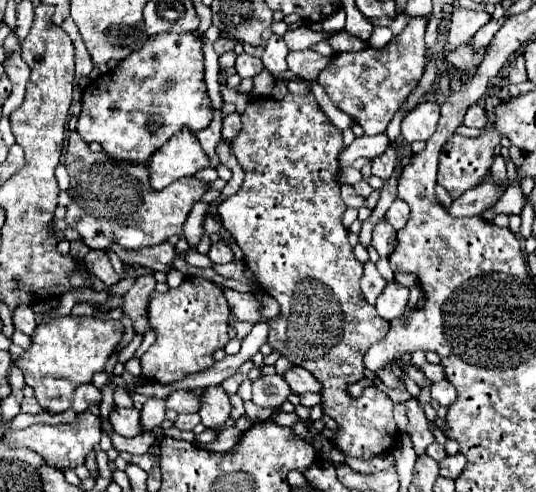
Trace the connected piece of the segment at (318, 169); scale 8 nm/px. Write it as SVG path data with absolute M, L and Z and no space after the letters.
M288 93L280 101L272 97L254 99L242 113L242 129L232 141L232 151L246 177L238 193L218 205L218 215L242 249L244 263L252 271L258 287L280 303L280 315L266 321L270 327L266 343L290 363L310 371L322 385L320 405L338 423L336 437L332 439L334 447L356 459L372 459L390 451L400 435L392 417L392 401L376 387L366 387L360 399L352 399L346 393L346 385L358 383L364 377L366 367L362 357L376 341L384 339L390 325L360 291L362 263L352 255L348 231L342 227L346 205L336 183L338 155L342 149L342 131L326 119L312 93Z

